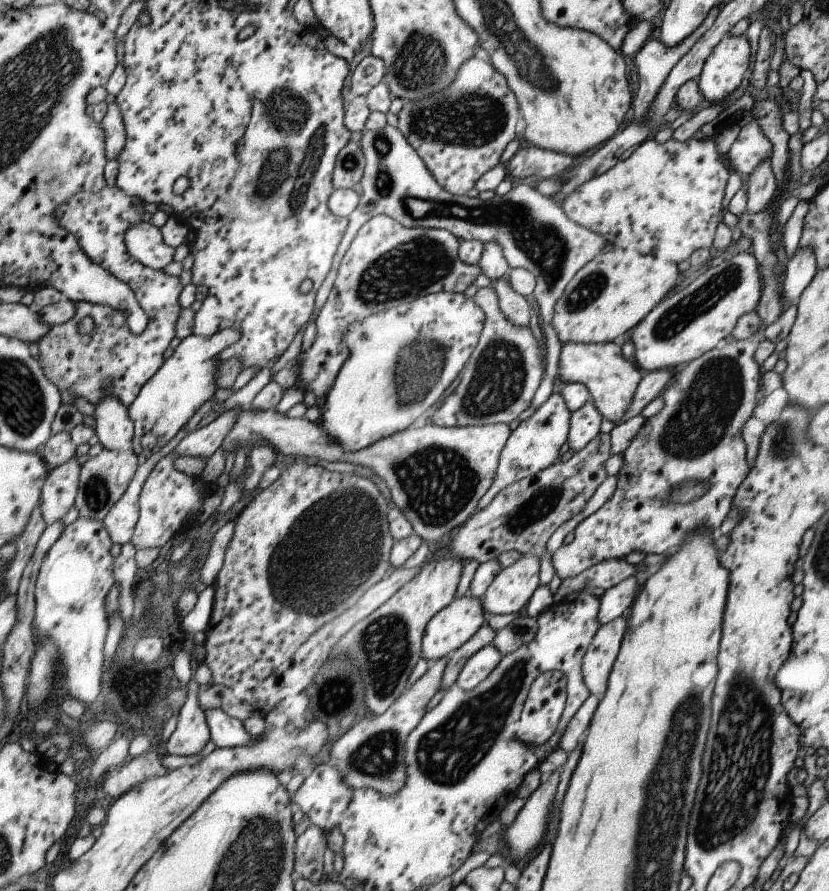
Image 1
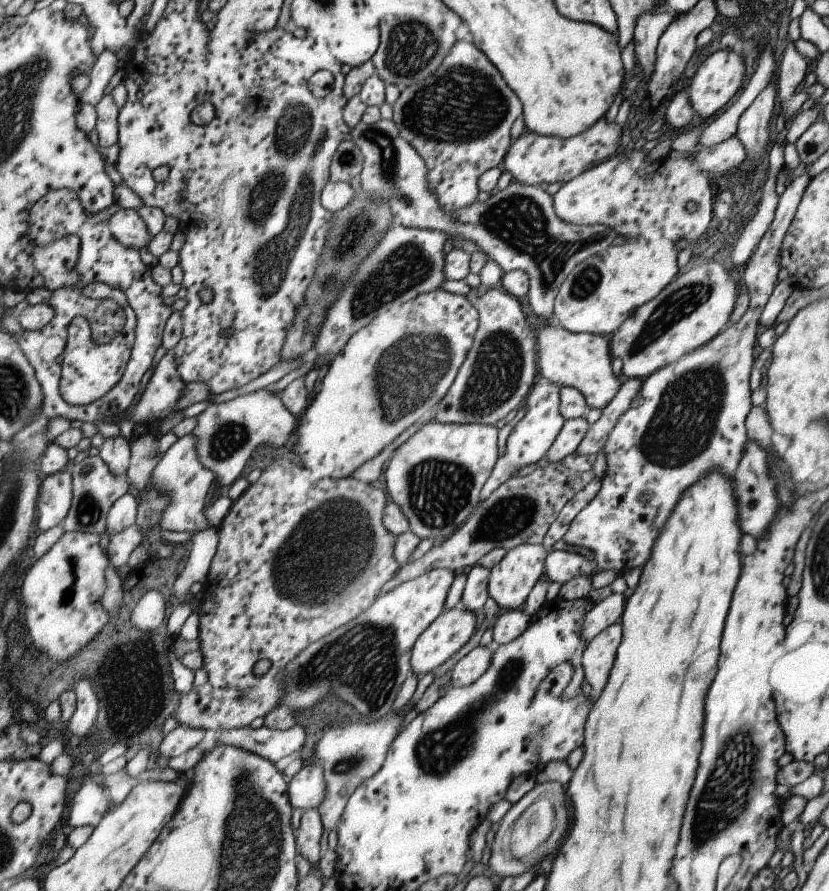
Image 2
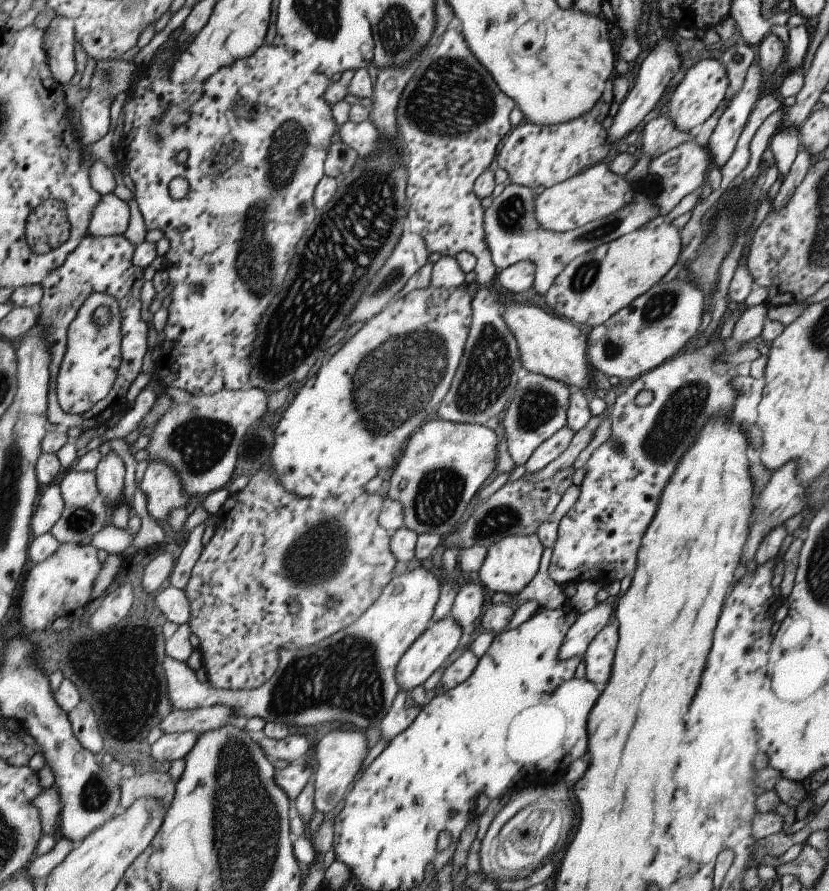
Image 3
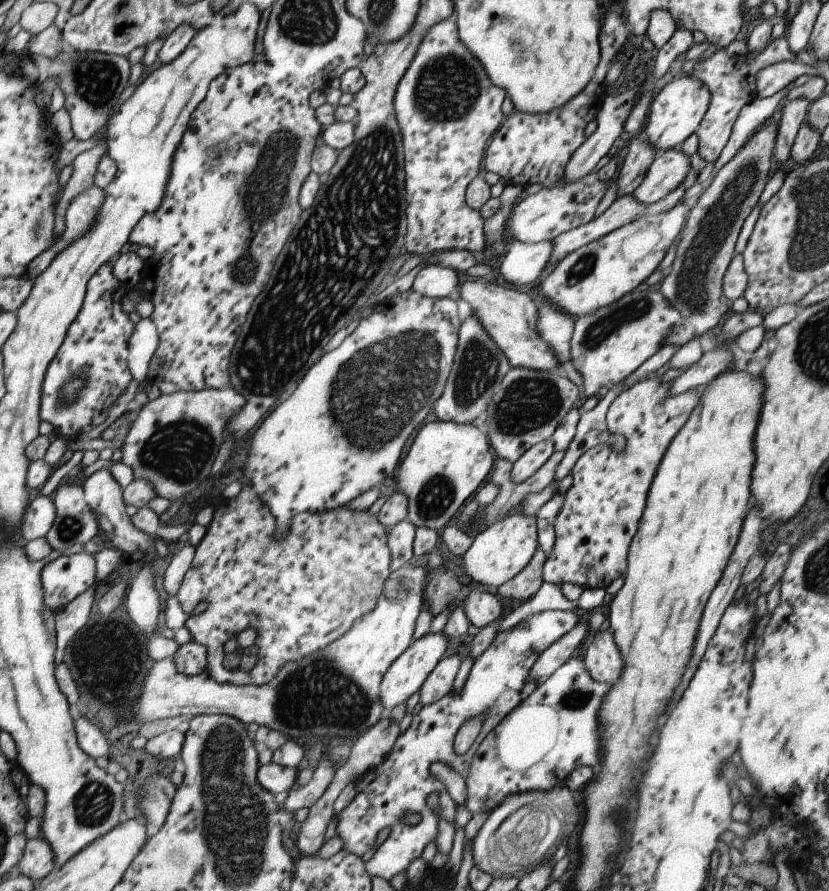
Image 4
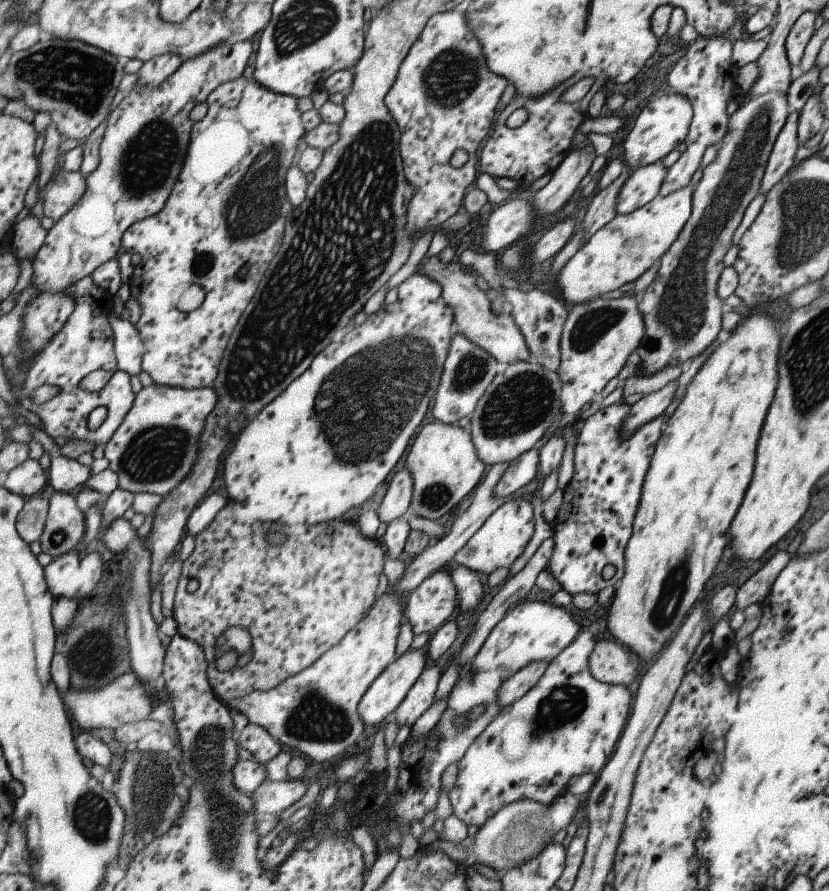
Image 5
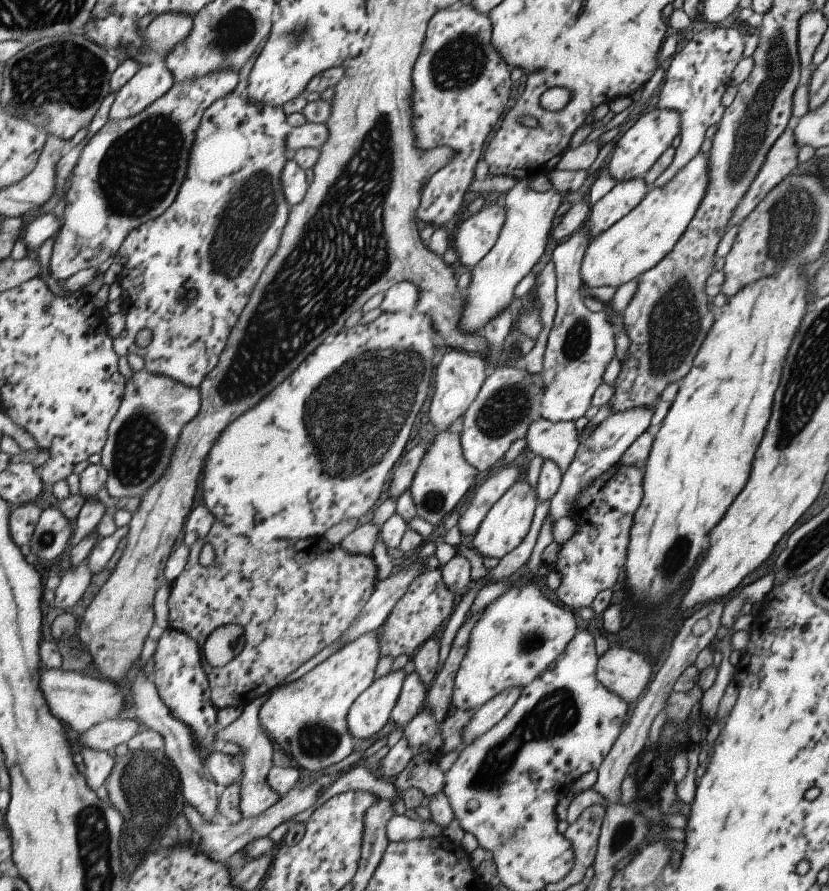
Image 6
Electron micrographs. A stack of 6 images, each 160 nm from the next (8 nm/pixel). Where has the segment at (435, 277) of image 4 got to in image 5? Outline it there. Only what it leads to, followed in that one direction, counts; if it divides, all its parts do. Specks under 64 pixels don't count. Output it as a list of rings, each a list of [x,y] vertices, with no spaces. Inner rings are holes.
[[[415,272],[398,284],[398,299],[404,303],[426,303],[440,300],[440,286],[424,272]]]

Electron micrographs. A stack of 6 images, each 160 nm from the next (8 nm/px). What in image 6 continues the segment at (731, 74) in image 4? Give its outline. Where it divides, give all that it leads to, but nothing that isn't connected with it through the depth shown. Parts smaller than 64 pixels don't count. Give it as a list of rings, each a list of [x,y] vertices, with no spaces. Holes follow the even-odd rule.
[[[706,24],[693,31],[693,36],[673,56],[669,68],[664,72],[661,90],[656,91],[657,110],[673,110],[679,114],[679,144],[674,149],[671,164],[659,174],[654,185],[669,182],[697,152],[703,144],[705,130],[718,124],[723,115],[721,96],[730,86],[730,77],[735,64],[742,58],[744,36],[738,27],[713,28]]]

